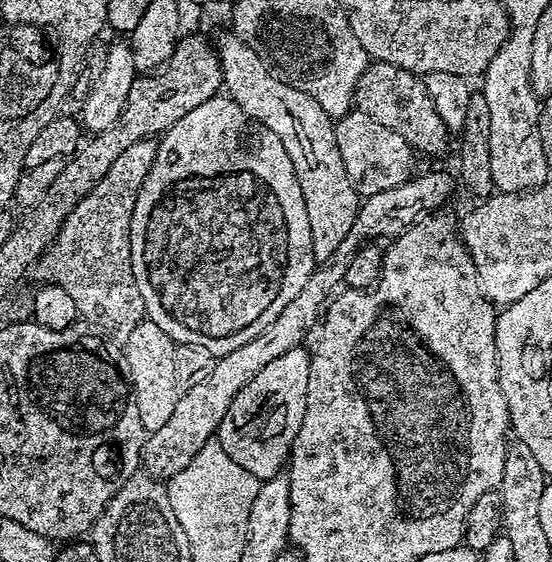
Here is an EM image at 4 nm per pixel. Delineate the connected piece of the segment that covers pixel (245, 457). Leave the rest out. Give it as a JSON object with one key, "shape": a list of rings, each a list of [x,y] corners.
{"shape":[[[290,349],[262,368],[233,398],[217,429],[216,442],[224,452],[260,482],[283,471],[304,418],[311,369],[310,352],[304,349]]]}

